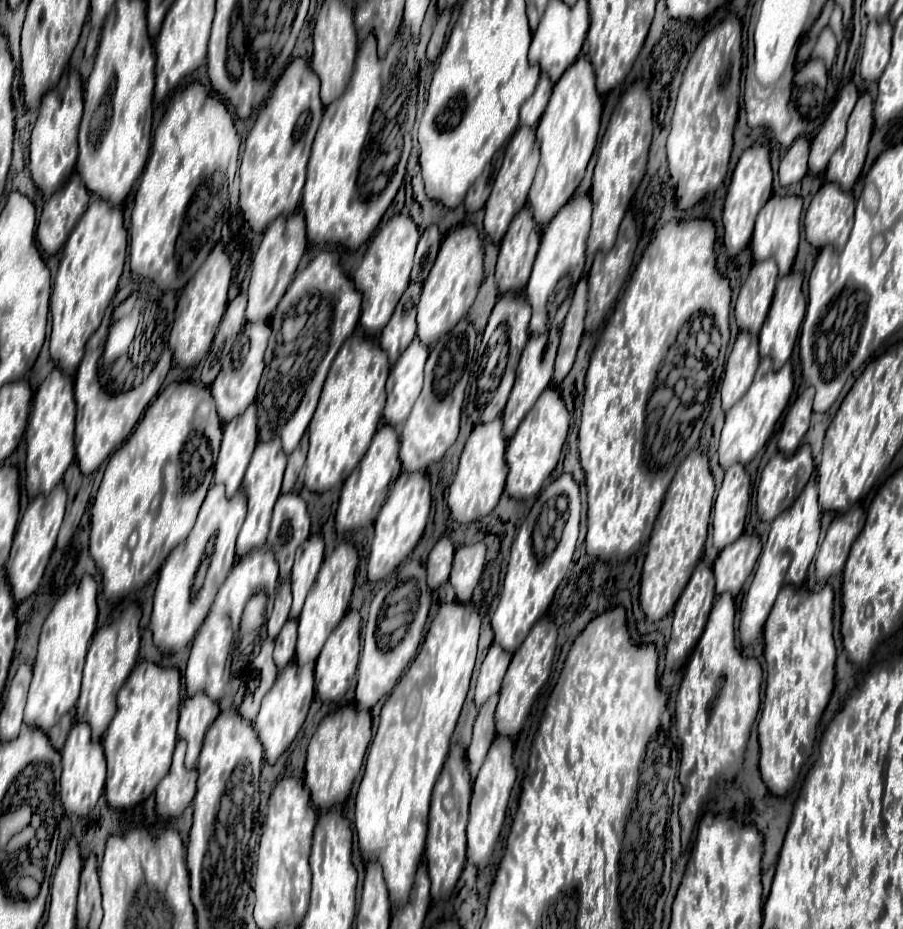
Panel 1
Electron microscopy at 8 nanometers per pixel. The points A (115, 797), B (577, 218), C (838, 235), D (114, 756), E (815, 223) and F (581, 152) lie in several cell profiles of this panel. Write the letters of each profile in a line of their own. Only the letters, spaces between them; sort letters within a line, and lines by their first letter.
A D
B
C E
F

